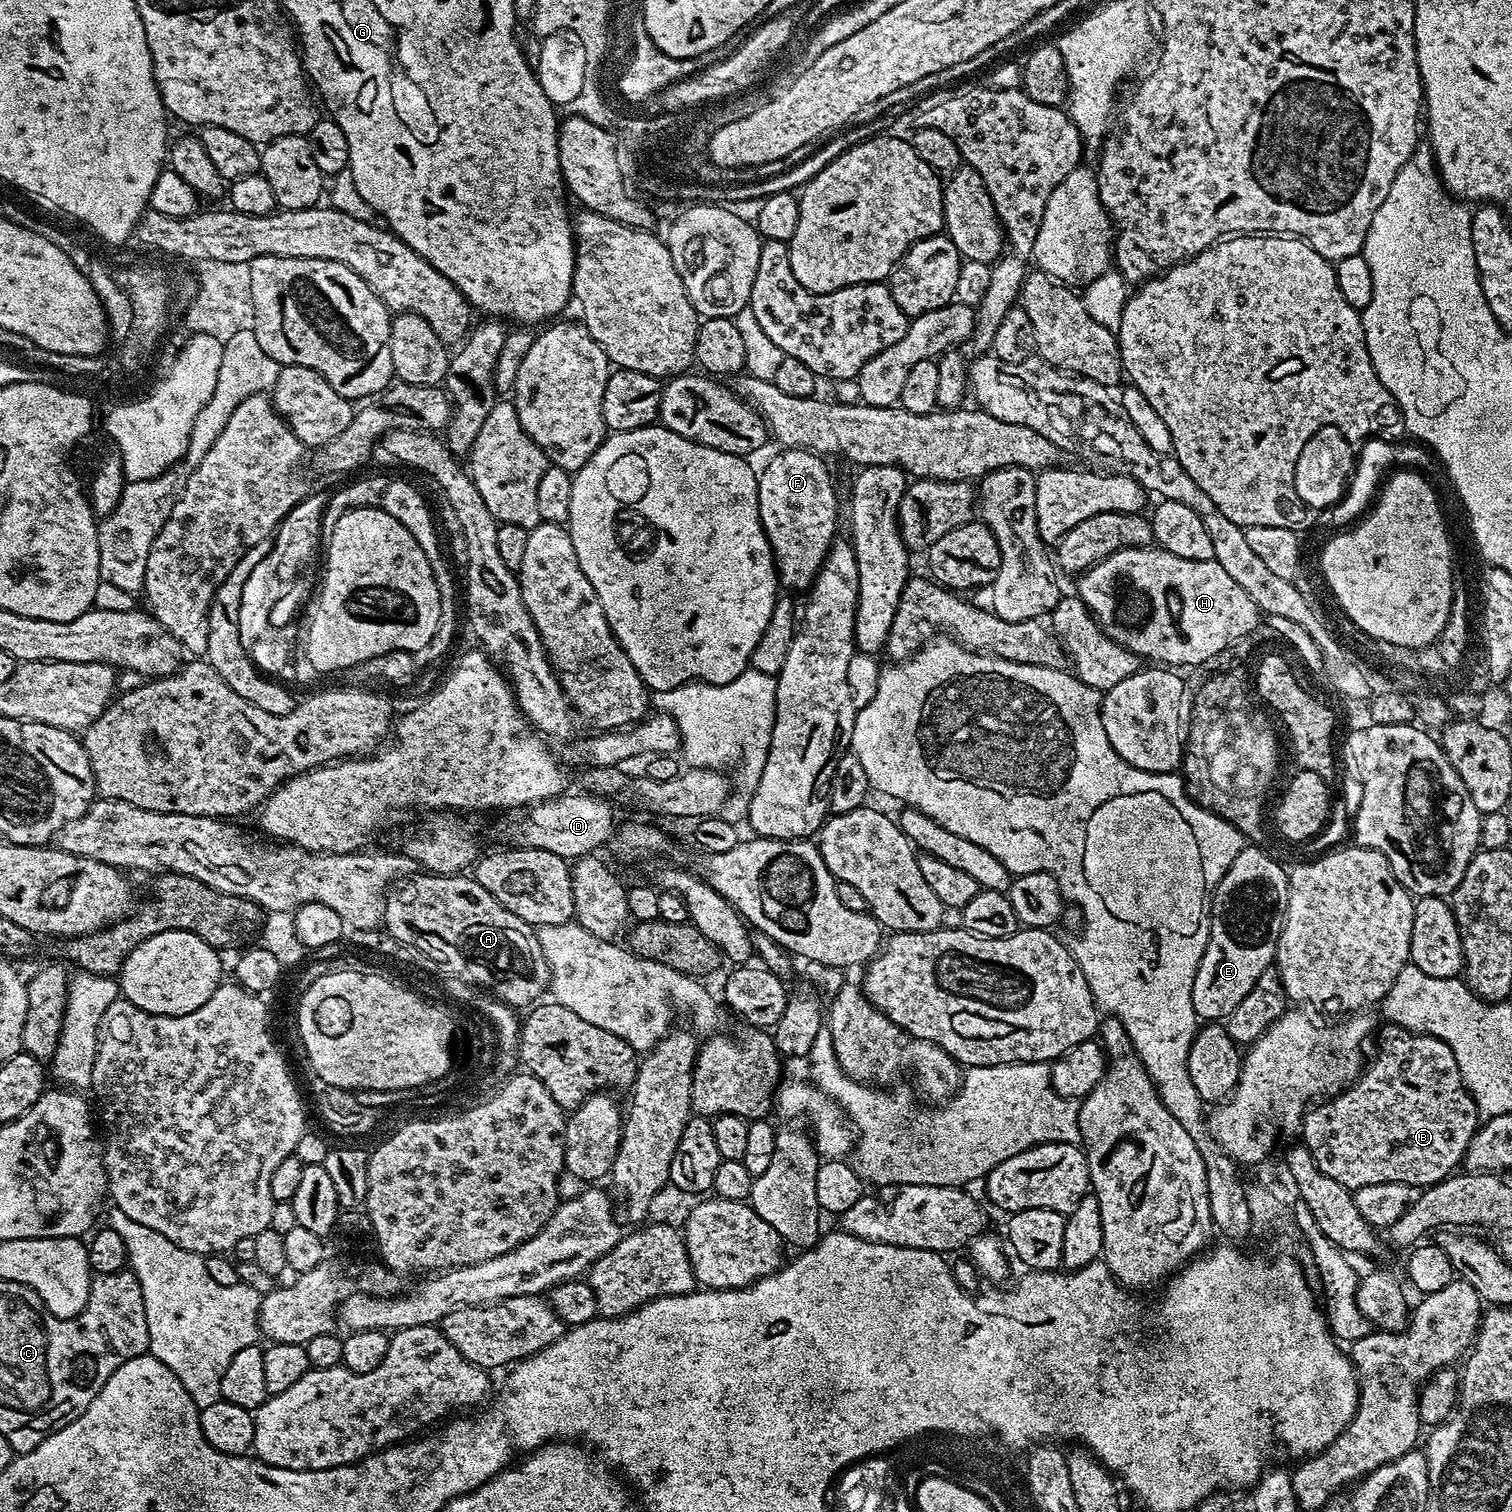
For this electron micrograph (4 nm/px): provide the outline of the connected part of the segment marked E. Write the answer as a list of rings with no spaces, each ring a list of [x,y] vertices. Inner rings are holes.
[[[1245,846],[1238,858],[1234,858],[1234,862],[1230,862],[1230,870],[1226,870],[1226,874],[1218,882],[1216,891],[1212,893],[1212,925],[1210,926],[1210,938],[1206,950],[1202,954],[1202,962],[1198,962],[1198,974],[1194,974],[1194,990],[1192,997],[1194,998],[1194,1010],[1197,1017],[1204,1022],[1220,1022],[1232,1013],[1234,1006],[1238,1006],[1238,1002],[1242,1002],[1242,998],[1246,998],[1246,994],[1250,994],[1250,990],[1254,990],[1254,982],[1258,982],[1262,970],[1273,967],[1276,958],[1276,947],[1278,946],[1278,934],[1282,934],[1282,926],[1286,919],[1286,906],[1288,905],[1288,874],[1289,869],[1283,868],[1274,857],[1268,852],[1263,852],[1260,846]]]

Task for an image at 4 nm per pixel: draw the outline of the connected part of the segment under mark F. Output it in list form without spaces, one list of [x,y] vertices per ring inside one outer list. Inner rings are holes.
[[[784,448],[758,476],[758,510],[772,543],[781,585],[807,590],[838,536],[838,497],[825,457],[805,448]]]

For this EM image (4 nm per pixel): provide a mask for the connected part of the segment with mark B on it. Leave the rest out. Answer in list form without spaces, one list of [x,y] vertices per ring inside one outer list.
[[[1384,1026],[1384,1029],[1380,1032],[1380,1053],[1373,1060],[1371,1057],[1370,1063],[1361,1071],[1358,1079],[1349,1084],[1344,1091],[1336,1093],[1335,1096],[1325,1099],[1323,1102],[1313,1104],[1305,1112],[1302,1121],[1302,1143],[1305,1148],[1310,1150],[1318,1170],[1322,1170],[1322,1174],[1326,1174],[1326,1178],[1334,1178],[1334,1182],[1342,1182],[1342,1186],[1346,1186],[1350,1190],[1373,1186],[1382,1182],[1431,1186],[1453,1175],[1463,1165],[1466,1150],[1481,1123],[1482,1117],[1479,1110],[1476,1109],[1474,1098],[1469,1094],[1467,1086],[1462,1082],[1462,1074],[1458,1070],[1458,1062],[1454,1058],[1454,1050],[1450,1050],[1450,1046],[1446,1046],[1444,1040],[1439,1040],[1433,1036],[1425,1036],[1423,1032],[1412,1032],[1408,1028]]]

